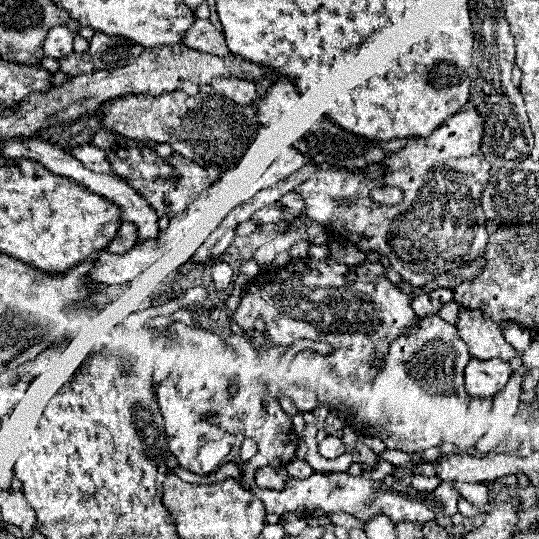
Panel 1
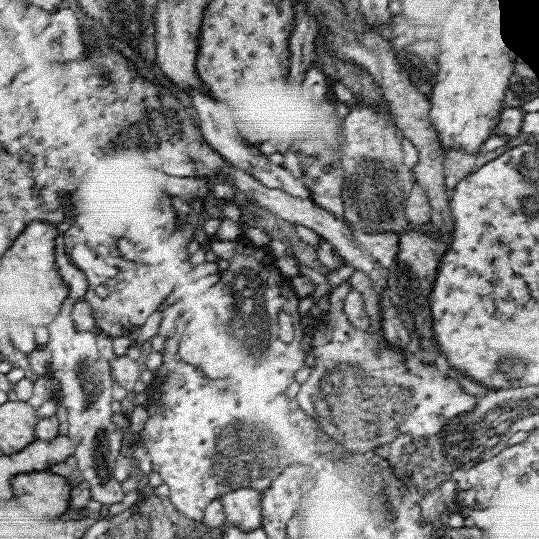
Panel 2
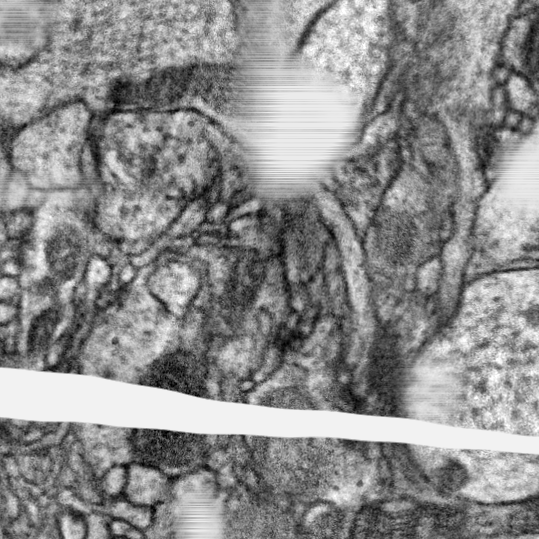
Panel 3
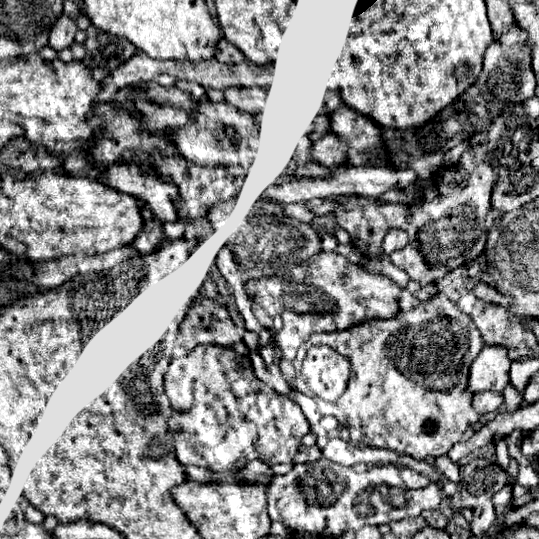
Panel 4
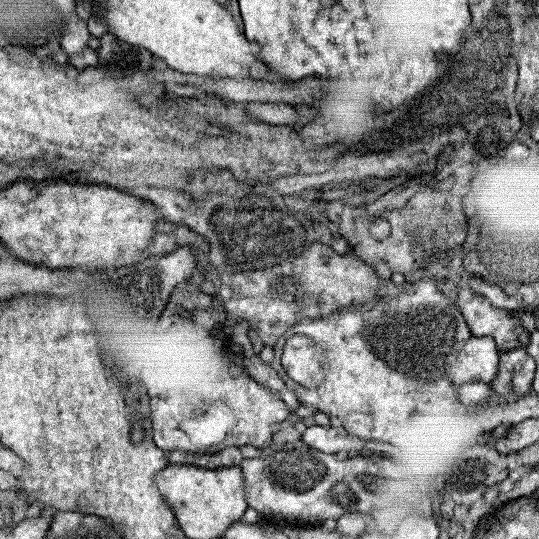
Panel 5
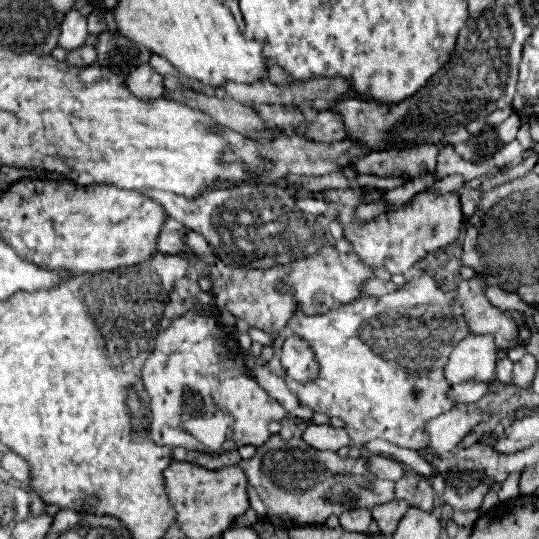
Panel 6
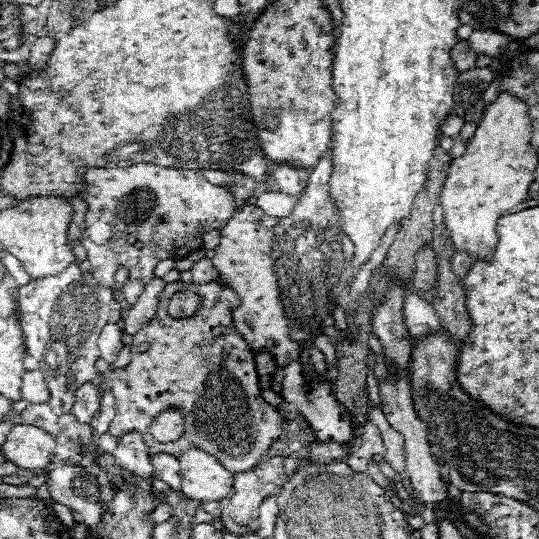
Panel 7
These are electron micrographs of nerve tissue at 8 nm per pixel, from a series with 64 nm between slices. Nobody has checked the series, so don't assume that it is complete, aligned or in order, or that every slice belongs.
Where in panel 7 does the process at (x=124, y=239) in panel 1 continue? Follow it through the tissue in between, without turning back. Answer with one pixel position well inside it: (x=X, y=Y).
(x=292, y=180)

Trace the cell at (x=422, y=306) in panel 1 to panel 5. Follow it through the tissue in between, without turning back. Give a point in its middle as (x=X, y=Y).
(x=387, y=290)

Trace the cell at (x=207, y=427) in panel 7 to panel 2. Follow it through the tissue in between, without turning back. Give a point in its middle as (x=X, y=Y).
(x=204, y=440)

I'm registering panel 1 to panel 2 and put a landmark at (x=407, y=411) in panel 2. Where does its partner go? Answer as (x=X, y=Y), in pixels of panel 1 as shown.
(x=457, y=185)

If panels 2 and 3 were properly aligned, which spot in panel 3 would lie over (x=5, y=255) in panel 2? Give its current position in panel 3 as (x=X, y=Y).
(x=36, y=115)

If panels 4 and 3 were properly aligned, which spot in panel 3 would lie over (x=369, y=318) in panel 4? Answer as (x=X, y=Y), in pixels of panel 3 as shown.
(x=221, y=336)

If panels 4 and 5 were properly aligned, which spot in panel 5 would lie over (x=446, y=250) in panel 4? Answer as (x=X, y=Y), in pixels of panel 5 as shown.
(x=430, y=240)

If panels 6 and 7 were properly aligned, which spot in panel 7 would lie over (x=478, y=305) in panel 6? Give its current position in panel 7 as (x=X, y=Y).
(x=259, y=481)

